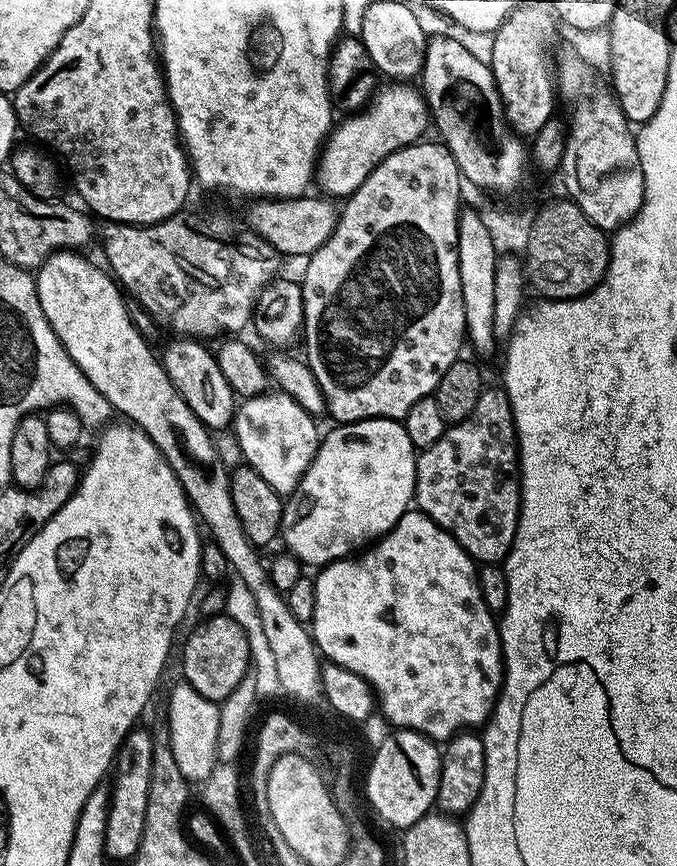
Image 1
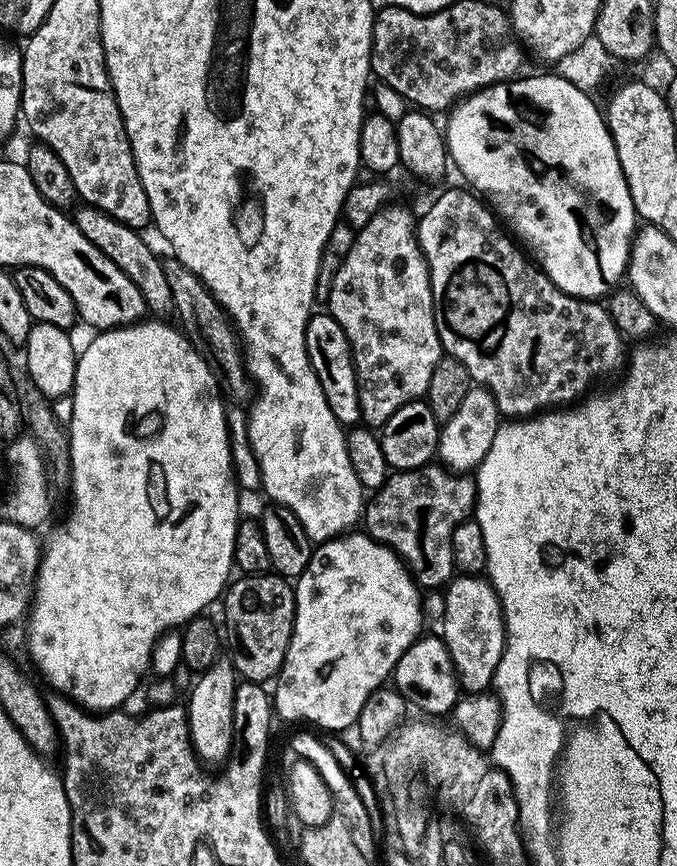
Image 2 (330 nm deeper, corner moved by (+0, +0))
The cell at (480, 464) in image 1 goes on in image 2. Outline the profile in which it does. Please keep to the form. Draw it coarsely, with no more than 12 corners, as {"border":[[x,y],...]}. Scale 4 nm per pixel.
{"border":[[433,462],[393,471],[362,528],[421,589],[453,579],[476,481]]}

